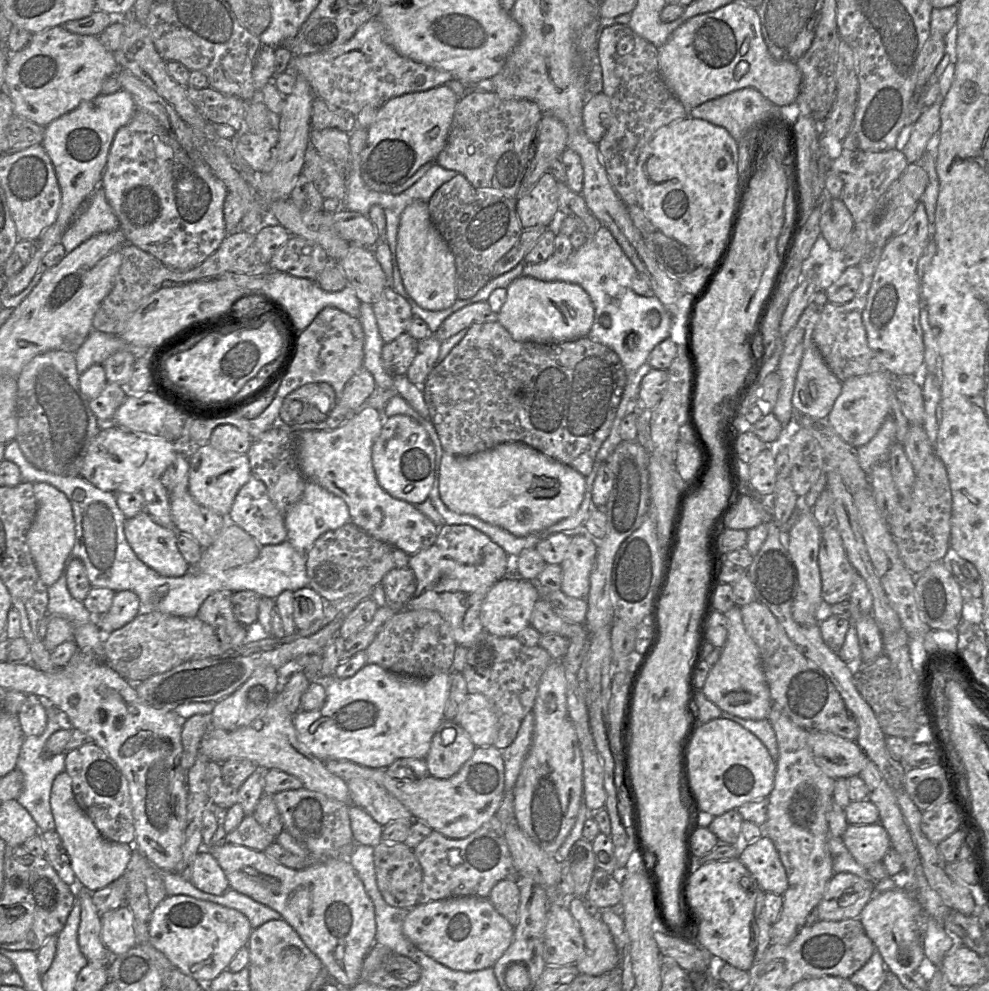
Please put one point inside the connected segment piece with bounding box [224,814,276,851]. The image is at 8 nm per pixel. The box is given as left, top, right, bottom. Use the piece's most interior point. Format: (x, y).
(249, 833)

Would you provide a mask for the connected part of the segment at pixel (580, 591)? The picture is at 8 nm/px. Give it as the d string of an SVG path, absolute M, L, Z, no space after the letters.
M589 534L572 537L561 562L561 590L569 597L586 599L590 591L590 574L596 559L596 540Z

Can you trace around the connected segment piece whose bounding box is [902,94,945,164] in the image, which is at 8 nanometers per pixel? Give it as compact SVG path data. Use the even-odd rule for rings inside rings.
M938 95L934 104L924 107L919 118L912 126L907 142L903 147L903 154L908 164L919 162L922 155L928 150L928 144L939 133L940 108L945 96Z

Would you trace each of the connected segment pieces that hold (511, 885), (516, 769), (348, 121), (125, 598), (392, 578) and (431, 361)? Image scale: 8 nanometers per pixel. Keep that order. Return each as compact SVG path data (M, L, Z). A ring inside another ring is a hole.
M505 879L497 882L488 895L494 908L514 927L518 922L520 889L516 881Z
M528 713L522 720L515 740L502 751L504 761L505 792L512 791L529 751L534 731L534 714Z
M315 96L312 102L311 129L326 128L337 128L351 133L356 128L356 116L347 110L332 107L322 98Z
M131 590L116 592L110 609L97 618L97 625L105 635L131 622L140 612L139 597Z
M409 567L389 571L380 585L384 590L387 605L401 610L405 608L417 587L415 575Z
M434 334L419 340L417 354L408 368L406 376L416 386L423 386L437 365L441 342Z

